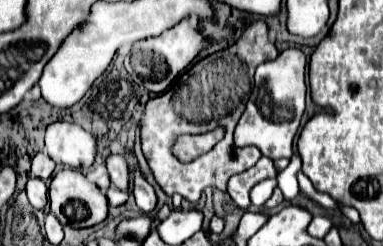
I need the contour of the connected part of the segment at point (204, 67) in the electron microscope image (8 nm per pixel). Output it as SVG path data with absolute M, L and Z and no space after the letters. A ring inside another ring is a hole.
M255 21L247 27L247 31L239 37L231 47L209 55L187 69L181 75L177 85L171 85L163 95L147 101L145 119L141 123L141 143L145 159L167 195L179 193L183 199L195 203L205 187L217 187L227 191L227 181L235 173L243 173L257 163L261 157L255 147L235 147L233 145L233 129L245 111L245 103L251 93L251 81L257 65L271 61L279 55L275 43L269 39L265 21ZM215 127L225 129L225 137L209 151L209 155L201 155L195 161L181 163L173 155L173 143L183 133L205 133Z

